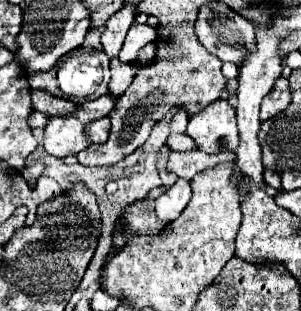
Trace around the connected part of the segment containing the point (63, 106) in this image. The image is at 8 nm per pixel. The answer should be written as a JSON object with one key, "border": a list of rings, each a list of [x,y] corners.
{"border":[[[33,90],[31,94],[33,110],[44,113],[47,116],[67,116],[73,112],[73,102],[63,98],[51,96],[43,90]]]}

